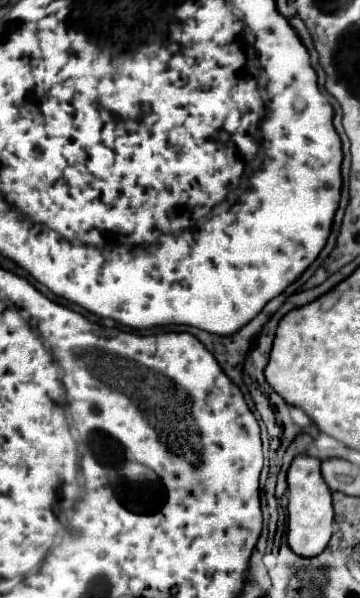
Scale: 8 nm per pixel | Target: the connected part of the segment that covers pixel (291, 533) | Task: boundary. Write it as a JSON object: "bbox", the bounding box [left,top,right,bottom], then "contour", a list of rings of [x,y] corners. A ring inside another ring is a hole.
{"bbox":[287,455,335,557],"contour":[[[299,455],[291,463],[287,473],[289,483],[289,505],[287,505],[287,543],[293,553],[301,557],[317,557],[329,545],[329,539],[335,531],[335,517],[331,507],[331,491],[321,477],[321,461]]]}

